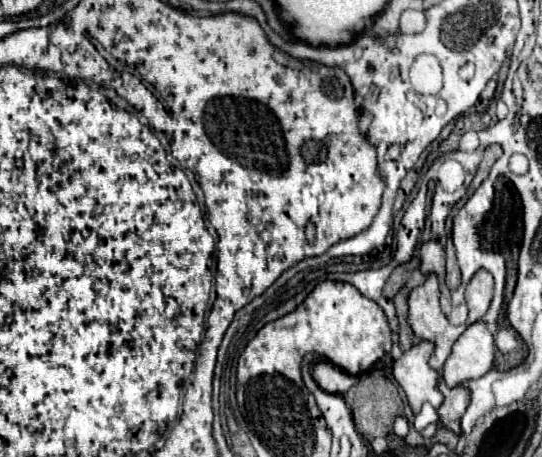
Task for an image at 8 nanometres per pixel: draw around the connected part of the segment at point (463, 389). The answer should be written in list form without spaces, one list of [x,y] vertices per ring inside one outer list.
[[[439,380],[441,394],[445,396],[443,404],[439,406],[439,416],[441,416],[441,424],[449,430],[453,430],[455,434],[461,434],[461,418],[469,406],[471,400],[471,390],[467,386],[455,386],[449,388],[443,380]]]

